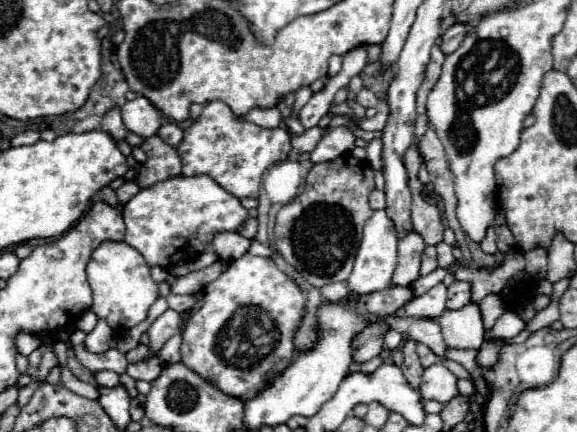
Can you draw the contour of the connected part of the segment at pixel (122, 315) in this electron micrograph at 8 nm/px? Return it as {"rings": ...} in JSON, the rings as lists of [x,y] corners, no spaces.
{"rings":[[[103,242],[87,264],[89,286],[93,290],[93,314],[105,320],[115,334],[121,334],[147,318],[151,304],[157,300],[157,284],[151,278],[149,266],[143,256],[123,242]]]}

